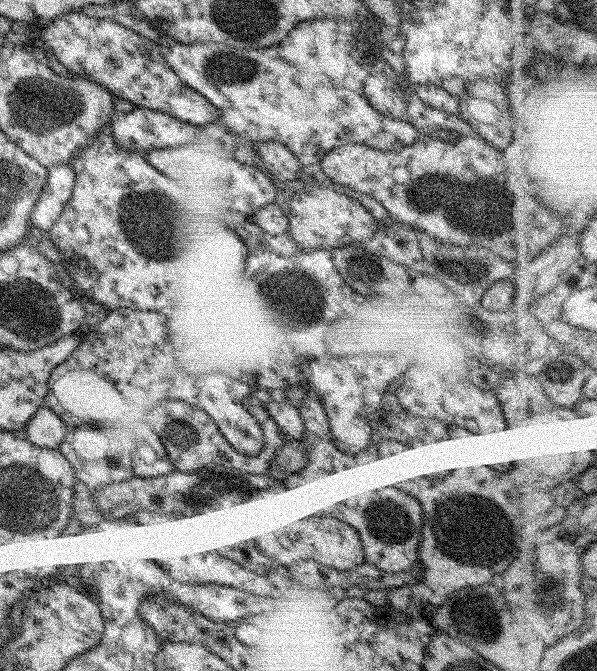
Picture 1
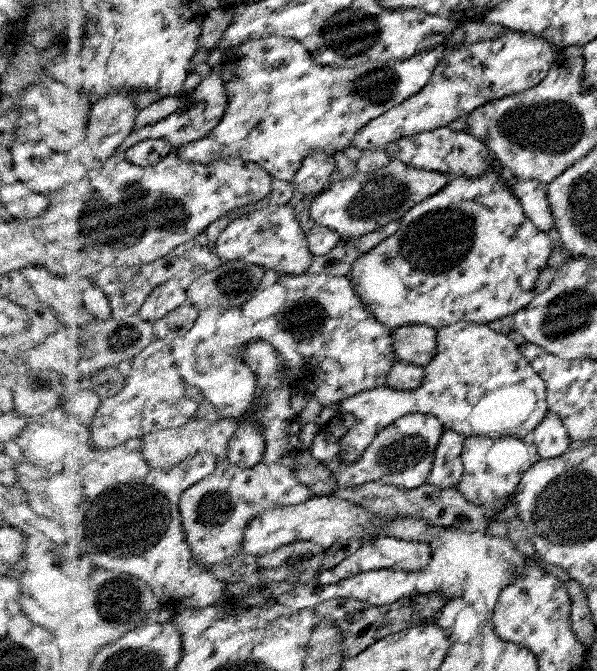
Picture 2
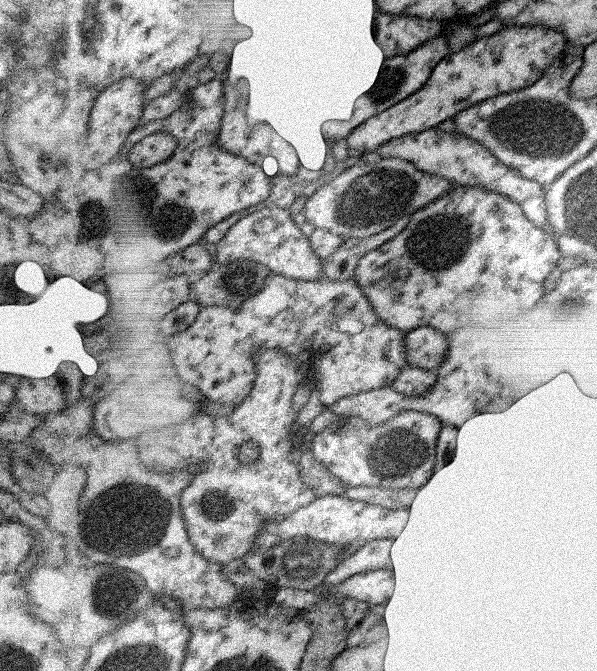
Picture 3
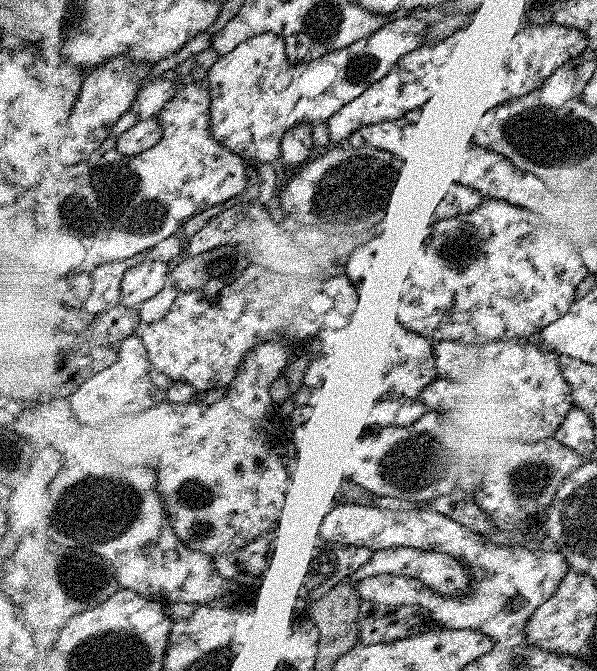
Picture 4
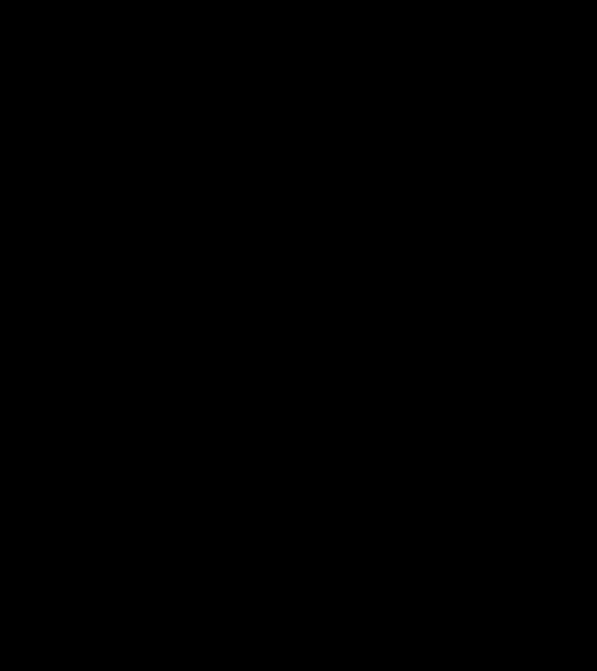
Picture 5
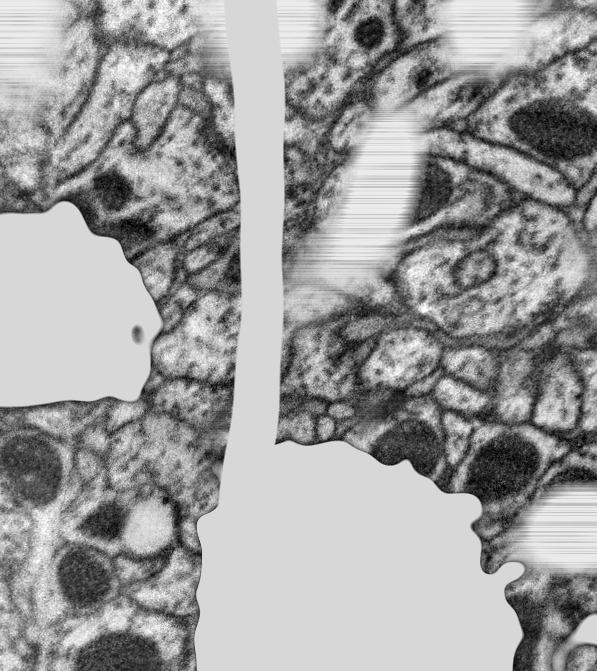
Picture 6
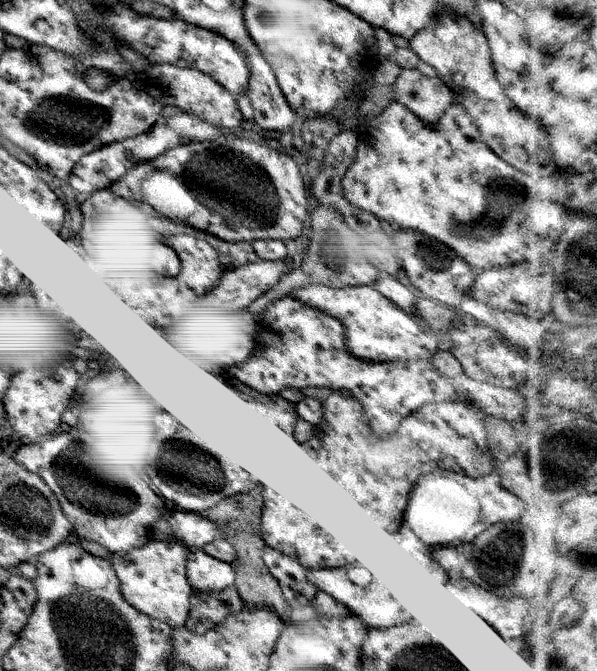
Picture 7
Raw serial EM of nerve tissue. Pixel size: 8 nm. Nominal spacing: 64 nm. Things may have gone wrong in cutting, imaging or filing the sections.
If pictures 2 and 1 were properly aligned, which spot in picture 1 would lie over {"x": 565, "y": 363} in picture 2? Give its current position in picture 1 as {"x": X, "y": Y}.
{"x": 29, "y": 354}

